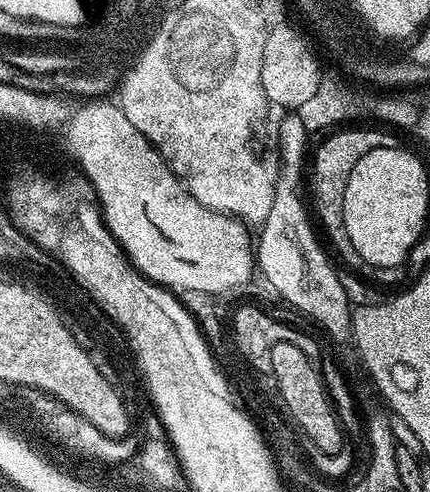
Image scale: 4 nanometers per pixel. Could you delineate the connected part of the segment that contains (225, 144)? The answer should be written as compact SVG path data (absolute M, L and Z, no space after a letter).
M265 23L242 26L242 30L248 30L248 34L240 34L240 46L238 46L238 34L236 42L230 42L228 48L222 44L206 44L202 48L200 58L210 60L202 62L204 68L200 70L200 90L194 90L192 80L190 86L184 86L180 82L174 82L176 76L168 74L172 70L166 68L164 62L164 50L162 46L151 45L149 53L142 59L137 70L130 73L128 77L121 79L117 87L117 105L122 107L124 116L132 128L136 128L139 136L146 139L149 145L164 161L170 165L170 170L181 180L188 193L196 199L200 205L209 210L215 210L217 214L231 214L233 218L240 218L247 224L261 224L264 222L268 212L272 209L274 194L274 178L271 171L266 171L266 166L258 162L254 150L250 147L250 133L258 122L258 117L268 109L266 93L262 90L260 80L260 68L264 64L264 40L266 39L267 27Z

